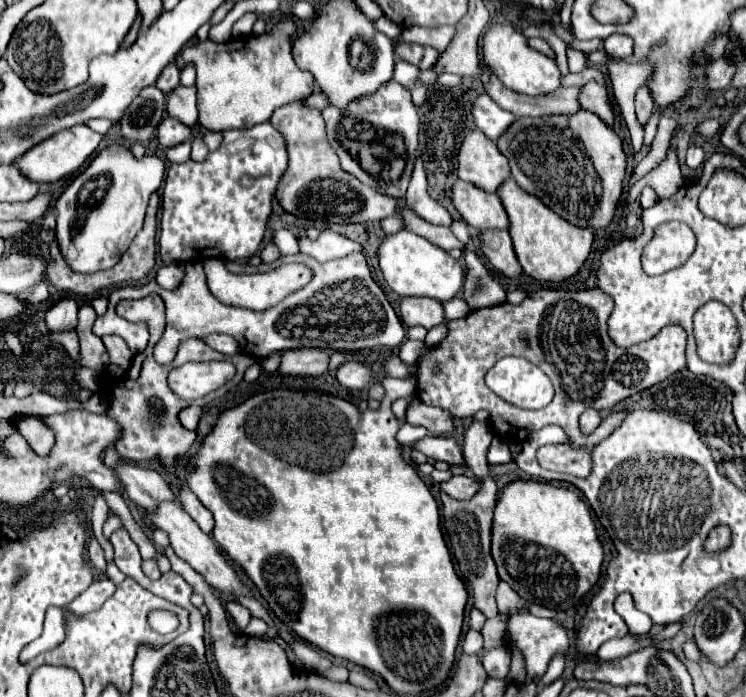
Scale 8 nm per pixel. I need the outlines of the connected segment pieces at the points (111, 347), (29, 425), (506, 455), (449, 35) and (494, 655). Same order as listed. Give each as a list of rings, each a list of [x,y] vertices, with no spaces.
[[[104,336],[102,338],[104,346],[108,348],[108,354],[110,354],[110,362],[122,366],[122,368],[128,368],[130,366],[130,360],[132,360],[132,352],[128,350],[126,342],[118,336]]]
[[[22,416],[16,420],[20,434],[26,438],[30,448],[42,456],[50,454],[50,448],[54,446],[54,432],[42,422],[42,418],[36,416]]]
[[[498,436],[492,440],[490,450],[488,450],[488,462],[490,464],[506,464],[506,462],[510,462],[510,448],[508,448],[506,440],[502,440]]]
[[[442,26],[442,28],[404,28],[402,38],[404,42],[416,42],[416,44],[426,44],[434,46],[436,50],[444,52],[450,40],[454,38],[456,28],[454,26]]]
[[[500,646],[494,652],[486,652],[482,656],[482,664],[484,664],[484,670],[486,670],[486,674],[490,678],[504,680],[506,674],[508,674],[508,668],[510,668],[510,652],[508,652],[508,648]]]

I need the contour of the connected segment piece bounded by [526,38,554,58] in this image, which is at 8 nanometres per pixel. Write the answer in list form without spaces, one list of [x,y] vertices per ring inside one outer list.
[[[526,38],[526,44],[528,44],[530,48],[534,48],[534,50],[538,50],[538,52],[542,52],[542,54],[546,54],[546,56],[554,58],[552,48],[550,48],[542,38]]]

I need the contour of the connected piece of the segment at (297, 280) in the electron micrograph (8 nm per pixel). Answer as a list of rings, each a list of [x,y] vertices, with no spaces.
[[[210,258],[204,262],[204,272],[206,272],[206,280],[208,280],[208,288],[210,292],[224,304],[230,306],[240,306],[240,308],[248,308],[248,310],[268,310],[272,306],[276,306],[280,300],[284,300],[288,294],[296,292],[298,288],[306,286],[312,280],[312,272],[310,268],[306,268],[304,264],[284,264],[276,270],[264,272],[264,274],[252,274],[252,276],[242,276],[242,274],[234,274],[226,268],[224,260],[218,258]]]

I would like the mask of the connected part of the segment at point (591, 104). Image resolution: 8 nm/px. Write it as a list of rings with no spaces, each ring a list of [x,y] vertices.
[[[588,82],[588,84],[582,88],[580,104],[582,104],[584,110],[600,116],[600,120],[606,122],[608,126],[614,126],[614,122],[616,122],[614,102],[610,100],[608,90],[602,88],[598,82]]]

